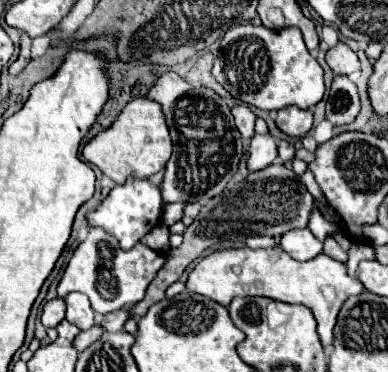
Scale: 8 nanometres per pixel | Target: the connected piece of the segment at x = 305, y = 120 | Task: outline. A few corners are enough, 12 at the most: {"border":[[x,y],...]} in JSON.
{"border":[[286,106],[274,114],[276,126],[296,138],[312,130],[312,112]]}

